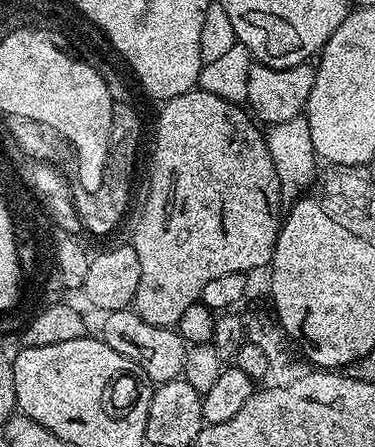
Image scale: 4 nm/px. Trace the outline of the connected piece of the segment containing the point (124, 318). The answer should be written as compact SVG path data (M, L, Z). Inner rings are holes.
M135 309L108 312L102 338L106 345L110 345L110 349L114 349L114 353L122 353L122 357L134 361L134 365L138 365L138 369L153 385L181 378L184 374L189 344L184 342L179 330L150 325L150 321L142 321Z

